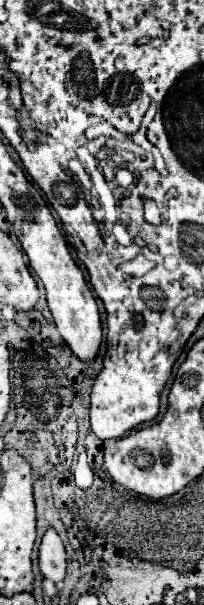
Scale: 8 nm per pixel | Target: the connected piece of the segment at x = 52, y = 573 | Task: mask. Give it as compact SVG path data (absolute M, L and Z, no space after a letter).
M48 529L46 535L42 537L40 543L40 551L38 551L38 563L40 563L40 571L46 579L50 579L54 585L60 585L66 577L66 551L64 551L64 543L58 537L58 533L54 529Z

